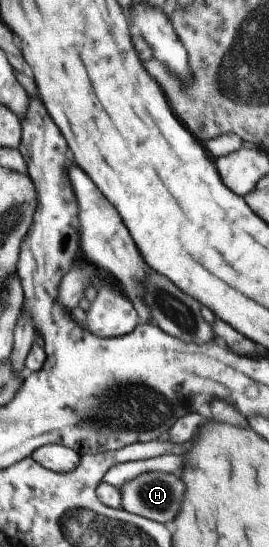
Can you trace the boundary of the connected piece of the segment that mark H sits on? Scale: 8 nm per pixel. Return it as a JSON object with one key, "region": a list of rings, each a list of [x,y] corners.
{"region":[[[151,471],[140,474],[121,488],[123,509],[159,522],[175,520],[185,484],[175,474]]]}

